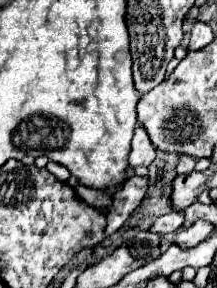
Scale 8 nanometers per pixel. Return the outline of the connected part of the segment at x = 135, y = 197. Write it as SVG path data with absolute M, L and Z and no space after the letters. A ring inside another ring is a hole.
M131 176L127 178L127 182L121 184L121 188L117 188L115 192L107 192L107 190L93 190L87 188L83 184L79 184L75 188L75 192L79 194L79 198L83 198L87 204L105 210L105 216L109 218L109 224L105 226L105 236L111 236L113 232L117 232L125 220L129 218L129 214L141 204L141 200L145 198L147 192L147 178L141 176Z

